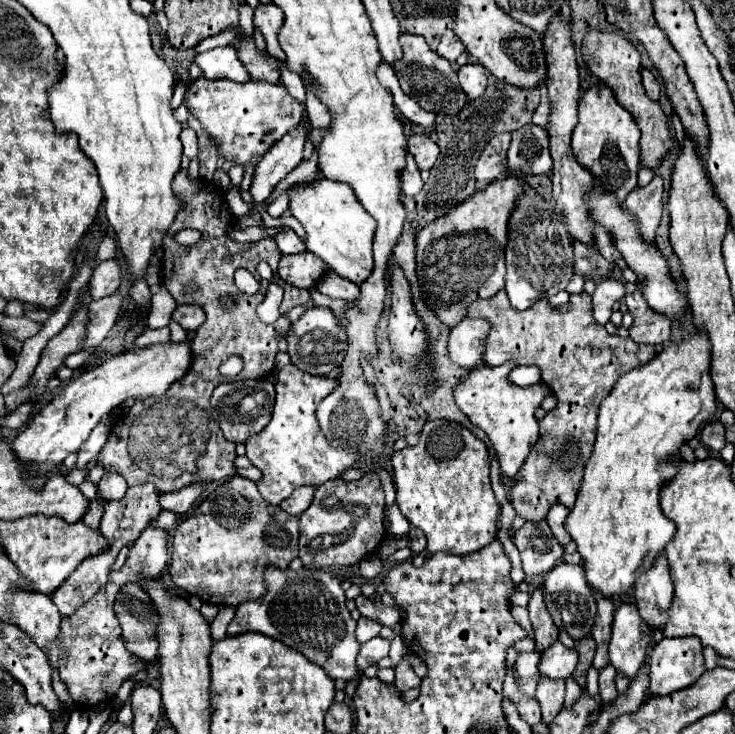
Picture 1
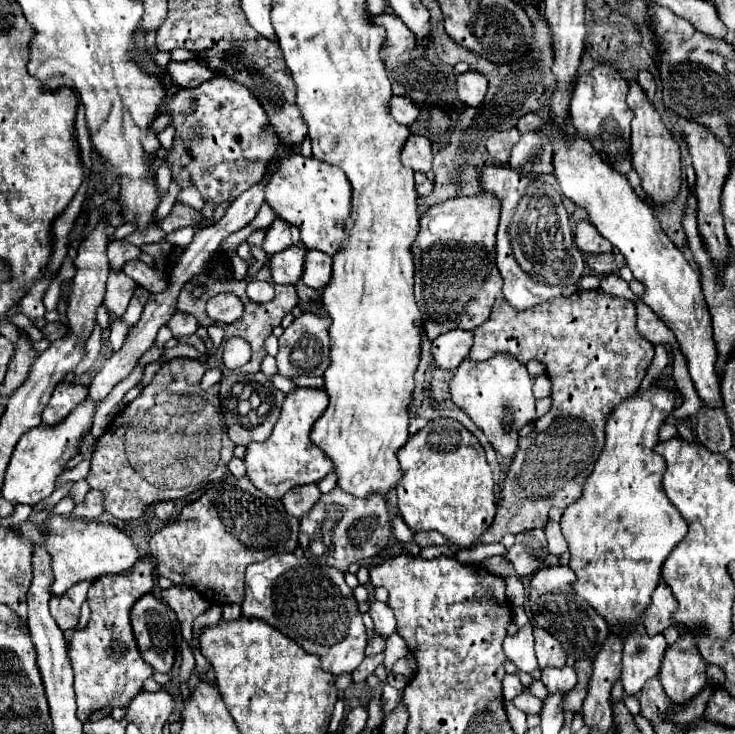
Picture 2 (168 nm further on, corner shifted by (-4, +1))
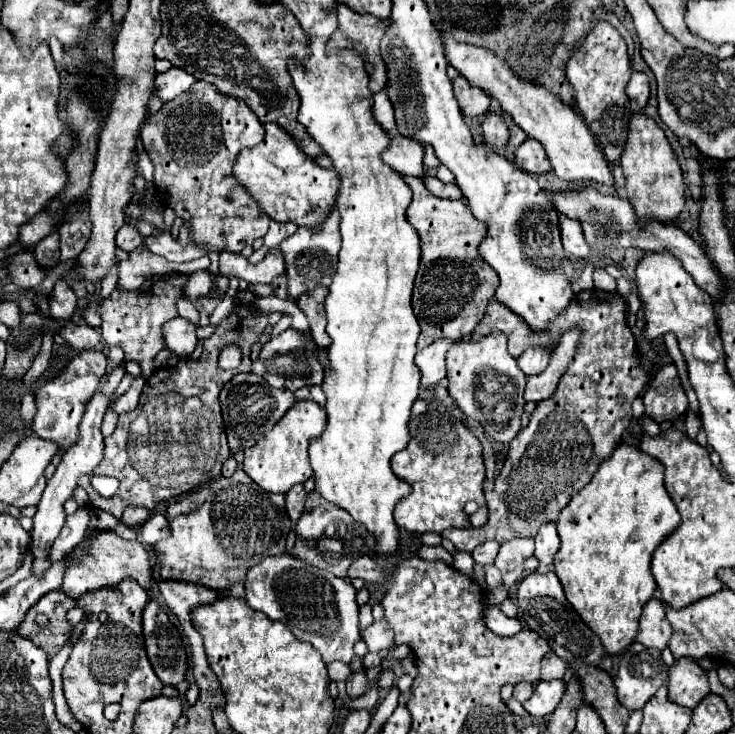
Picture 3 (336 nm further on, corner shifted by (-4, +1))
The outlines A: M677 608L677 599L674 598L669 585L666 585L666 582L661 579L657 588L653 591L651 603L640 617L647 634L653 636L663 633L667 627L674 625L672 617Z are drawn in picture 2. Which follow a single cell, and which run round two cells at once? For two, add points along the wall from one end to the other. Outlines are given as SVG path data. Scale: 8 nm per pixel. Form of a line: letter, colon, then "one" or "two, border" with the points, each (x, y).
A: one

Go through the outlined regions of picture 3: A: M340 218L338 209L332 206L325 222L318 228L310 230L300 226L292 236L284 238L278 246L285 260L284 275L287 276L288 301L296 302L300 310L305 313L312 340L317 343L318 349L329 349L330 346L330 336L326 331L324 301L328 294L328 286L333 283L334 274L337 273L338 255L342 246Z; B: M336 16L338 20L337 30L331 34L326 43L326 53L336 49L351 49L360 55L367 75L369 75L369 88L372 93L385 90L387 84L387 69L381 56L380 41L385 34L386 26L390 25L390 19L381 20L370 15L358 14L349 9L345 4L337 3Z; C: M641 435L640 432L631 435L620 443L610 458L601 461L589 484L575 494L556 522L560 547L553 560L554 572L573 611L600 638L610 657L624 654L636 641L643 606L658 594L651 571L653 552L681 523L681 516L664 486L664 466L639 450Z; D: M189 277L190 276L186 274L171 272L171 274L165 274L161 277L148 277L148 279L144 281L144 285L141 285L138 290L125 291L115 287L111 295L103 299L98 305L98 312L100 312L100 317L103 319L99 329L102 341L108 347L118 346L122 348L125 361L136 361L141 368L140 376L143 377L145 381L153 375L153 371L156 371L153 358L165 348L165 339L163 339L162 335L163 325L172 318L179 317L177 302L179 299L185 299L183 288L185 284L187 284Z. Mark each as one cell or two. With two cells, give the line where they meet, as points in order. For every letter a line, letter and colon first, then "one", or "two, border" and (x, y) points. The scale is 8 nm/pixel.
A: two, border (327, 287), (318, 286), (308, 289), (296, 301)
B: one
C: one
D: one

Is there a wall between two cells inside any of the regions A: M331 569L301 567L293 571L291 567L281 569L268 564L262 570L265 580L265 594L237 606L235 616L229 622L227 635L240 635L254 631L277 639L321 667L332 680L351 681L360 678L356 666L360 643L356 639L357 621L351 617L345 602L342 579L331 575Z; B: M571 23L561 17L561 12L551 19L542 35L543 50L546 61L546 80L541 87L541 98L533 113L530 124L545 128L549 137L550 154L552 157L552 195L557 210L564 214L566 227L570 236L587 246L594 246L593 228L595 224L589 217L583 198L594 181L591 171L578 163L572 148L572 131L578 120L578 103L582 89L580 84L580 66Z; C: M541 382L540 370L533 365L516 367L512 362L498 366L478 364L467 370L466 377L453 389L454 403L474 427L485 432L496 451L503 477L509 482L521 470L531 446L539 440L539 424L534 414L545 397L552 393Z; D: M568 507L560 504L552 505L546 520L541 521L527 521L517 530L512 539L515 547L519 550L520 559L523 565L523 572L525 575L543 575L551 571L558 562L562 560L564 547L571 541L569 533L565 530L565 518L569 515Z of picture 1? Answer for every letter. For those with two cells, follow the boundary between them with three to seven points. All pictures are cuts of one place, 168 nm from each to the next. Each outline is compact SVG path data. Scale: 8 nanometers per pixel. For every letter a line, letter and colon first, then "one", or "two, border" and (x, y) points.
A: one
B: two, border (543, 84), (549, 102), (549, 113), (544, 127)
C: two, border (514, 366), (507, 377), (515, 384), (525, 386), (537, 382), (540, 383)
D: two, border (546, 520), (545, 522), (552, 536), (563, 547)

